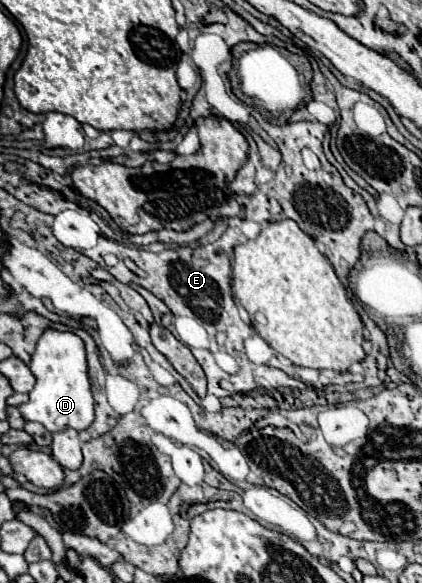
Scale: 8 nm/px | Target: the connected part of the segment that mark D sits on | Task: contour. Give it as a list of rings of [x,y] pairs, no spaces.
[[[45,330],[37,342],[37,350],[31,358],[29,370],[35,376],[35,388],[29,392],[29,402],[21,404],[19,410],[25,420],[43,424],[49,432],[63,432],[65,428],[85,430],[95,420],[93,394],[87,374],[85,346],[73,332]]]

